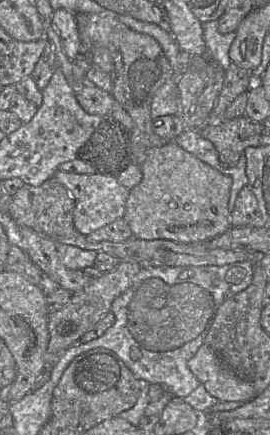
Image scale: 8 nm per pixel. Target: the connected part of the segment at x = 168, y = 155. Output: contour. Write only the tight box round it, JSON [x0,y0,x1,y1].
[123,141,232,243]

